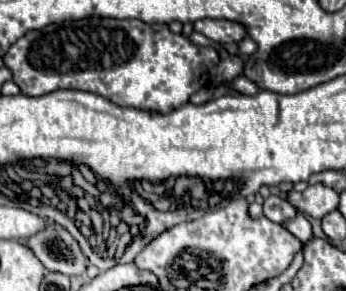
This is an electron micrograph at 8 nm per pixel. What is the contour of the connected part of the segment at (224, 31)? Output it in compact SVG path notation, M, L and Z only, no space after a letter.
M210 18L196 20L194 30L204 34L206 38L210 38L214 42L220 42L220 44L240 42L248 36L244 26L240 26L238 22L228 22L228 20L210 20Z

